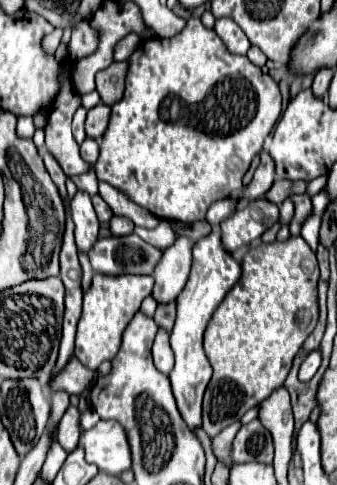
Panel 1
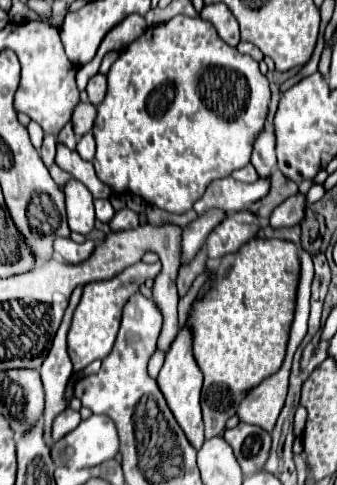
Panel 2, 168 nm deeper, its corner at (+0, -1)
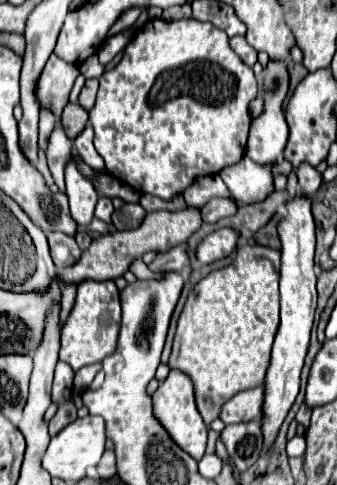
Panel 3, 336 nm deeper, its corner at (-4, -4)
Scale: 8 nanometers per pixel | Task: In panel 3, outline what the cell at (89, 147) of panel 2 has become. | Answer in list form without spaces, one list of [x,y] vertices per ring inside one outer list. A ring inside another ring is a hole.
[[[88,124],[88,126],[84,128],[84,132],[74,140],[74,148],[76,148],[76,152],[80,154],[80,158],[82,158],[86,164],[90,164],[94,170],[104,170],[104,160],[102,160],[100,154],[96,152],[92,140],[94,140],[94,130],[92,130],[92,126]]]

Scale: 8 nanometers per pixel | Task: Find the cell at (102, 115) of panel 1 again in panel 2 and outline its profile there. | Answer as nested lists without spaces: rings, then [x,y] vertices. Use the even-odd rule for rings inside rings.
[[[78,103],[74,107],[72,119],[70,119],[76,137],[82,137],[84,133],[88,133],[94,125],[94,119],[96,119],[96,107],[92,107],[90,103]]]

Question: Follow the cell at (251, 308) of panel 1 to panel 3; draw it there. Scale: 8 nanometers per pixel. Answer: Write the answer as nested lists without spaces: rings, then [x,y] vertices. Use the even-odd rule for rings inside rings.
[[[240,246],[230,266],[210,272],[188,294],[178,320],[170,368],[180,368],[194,382],[196,406],[206,426],[220,418],[222,406],[242,390],[264,384],[280,312],[280,250]]]

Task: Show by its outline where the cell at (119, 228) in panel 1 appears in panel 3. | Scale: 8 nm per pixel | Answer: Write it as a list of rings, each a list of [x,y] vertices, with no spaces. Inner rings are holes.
[[[124,204],[120,210],[112,214],[112,222],[116,230],[134,230],[142,224],[146,212],[140,204]]]

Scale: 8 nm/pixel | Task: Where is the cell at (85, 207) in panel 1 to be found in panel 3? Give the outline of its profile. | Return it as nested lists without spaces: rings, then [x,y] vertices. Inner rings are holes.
[[[74,160],[66,166],[66,196],[70,200],[70,212],[78,226],[88,226],[94,218],[94,208],[98,194],[94,186],[78,172]]]

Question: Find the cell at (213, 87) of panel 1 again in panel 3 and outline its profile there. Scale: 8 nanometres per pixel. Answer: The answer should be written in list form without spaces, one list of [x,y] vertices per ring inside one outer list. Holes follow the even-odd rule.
[[[154,18],[154,20],[150,20],[148,24],[144,24],[136,32],[136,36],[124,48],[122,60],[114,68],[106,70],[104,76],[100,78],[98,98],[96,98],[94,108],[90,110],[90,124],[94,126],[94,132],[96,132],[94,146],[96,146],[98,154],[104,158],[106,172],[108,174],[116,176],[118,180],[122,180],[124,184],[132,186],[140,194],[152,194],[152,196],[158,196],[158,198],[162,198],[162,200],[168,202],[174,196],[180,196],[188,186],[192,186],[196,182],[196,178],[218,174],[222,168],[232,166],[232,164],[238,164],[244,158],[248,130],[252,126],[250,102],[256,98],[256,92],[258,92],[258,82],[256,82],[256,76],[254,76],[254,70],[240,60],[240,56],[230,48],[228,36],[224,36],[224,32],[220,32],[214,24],[200,22],[200,20],[194,20],[194,18],[174,20],[174,22],[166,22],[166,20]]]

